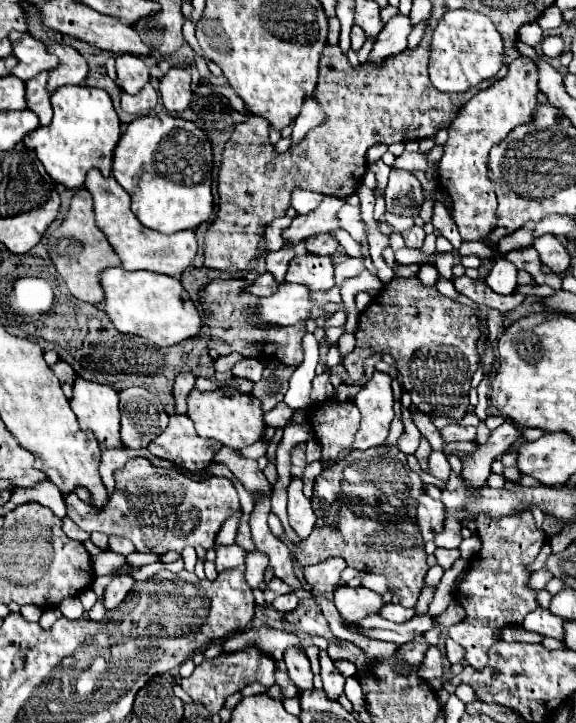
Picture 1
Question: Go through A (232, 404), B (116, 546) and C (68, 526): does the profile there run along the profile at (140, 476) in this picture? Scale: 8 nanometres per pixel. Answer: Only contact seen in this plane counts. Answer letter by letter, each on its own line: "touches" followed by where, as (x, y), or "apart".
A: apart
B: touches (127, 539)
C: touches (77, 524)

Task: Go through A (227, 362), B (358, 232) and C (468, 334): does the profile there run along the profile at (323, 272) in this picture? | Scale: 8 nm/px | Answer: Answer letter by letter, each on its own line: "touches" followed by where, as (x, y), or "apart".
A: apart
B: apart
C: apart

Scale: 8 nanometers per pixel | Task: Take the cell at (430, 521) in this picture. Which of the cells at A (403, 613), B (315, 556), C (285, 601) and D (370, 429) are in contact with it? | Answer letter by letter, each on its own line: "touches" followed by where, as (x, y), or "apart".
A: apart
B: touches (415, 518)
C: apart
D: apart

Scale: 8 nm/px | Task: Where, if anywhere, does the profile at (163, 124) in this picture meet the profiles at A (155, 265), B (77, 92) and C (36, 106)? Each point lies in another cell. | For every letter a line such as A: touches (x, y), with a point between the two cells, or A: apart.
A: touches (137, 216)
B: touches (113, 150)
C: apart

